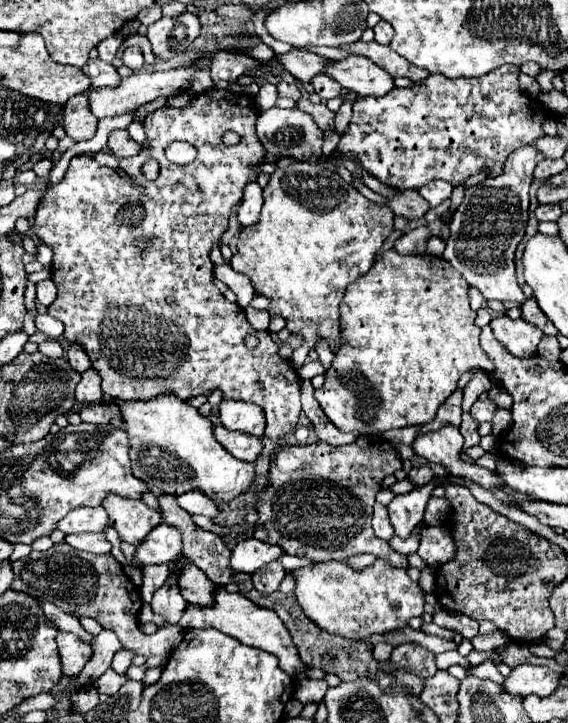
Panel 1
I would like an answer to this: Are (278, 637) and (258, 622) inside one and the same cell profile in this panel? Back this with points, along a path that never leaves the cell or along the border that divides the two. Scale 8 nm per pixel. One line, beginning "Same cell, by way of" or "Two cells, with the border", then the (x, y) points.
Same cell, by way of (271, 630)

